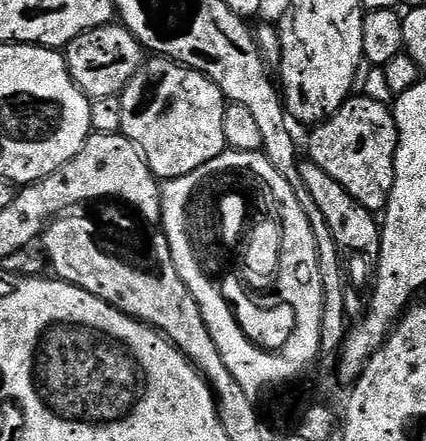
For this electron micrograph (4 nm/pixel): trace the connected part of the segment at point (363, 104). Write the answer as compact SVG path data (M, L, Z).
M357 96L345 101L345 105L324 124L318 124L309 136L308 159L323 170L351 198L355 198L368 211L380 213L389 204L389 195L395 182L395 154L397 153L397 123L393 109L381 100L369 96Z

